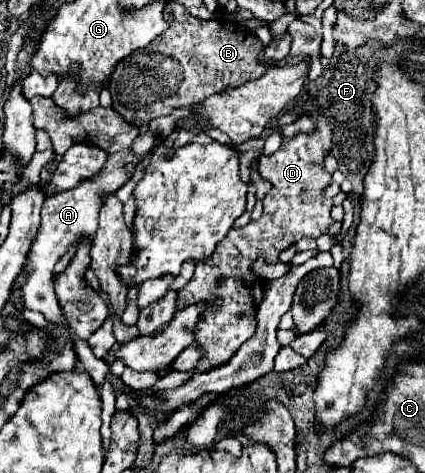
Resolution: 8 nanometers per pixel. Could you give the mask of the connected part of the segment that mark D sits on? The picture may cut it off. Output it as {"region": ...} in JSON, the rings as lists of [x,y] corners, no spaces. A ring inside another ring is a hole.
{"region":[[[315,98],[305,102],[303,114],[315,122],[315,130],[311,134],[297,132],[295,138],[283,138],[283,144],[277,152],[259,158],[259,174],[263,180],[271,182],[273,188],[263,198],[263,214],[259,220],[249,222],[237,232],[229,232],[227,238],[217,246],[215,258],[207,262],[199,262],[195,266],[193,278],[177,292],[177,310],[191,304],[205,304],[205,310],[193,330],[195,344],[201,346],[203,356],[199,364],[195,364],[197,372],[209,372],[221,364],[227,364],[231,356],[239,350],[243,342],[247,342],[255,334],[255,312],[265,296],[265,280],[261,280],[253,272],[253,262],[259,254],[265,254],[267,264],[279,262],[279,254],[301,240],[303,236],[319,238],[327,234],[333,224],[331,206],[333,200],[323,196],[323,190],[333,182],[331,174],[325,172],[323,160],[333,146],[333,132],[319,110]],[[223,276],[223,286],[217,288],[215,280]],[[221,298],[221,308],[215,306],[215,300]]]}

